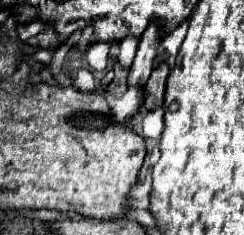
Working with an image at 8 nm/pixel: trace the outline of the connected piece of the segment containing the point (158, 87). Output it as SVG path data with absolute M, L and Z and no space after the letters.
M162 62L158 68L154 68L148 84L144 86L144 108L146 110L156 110L162 106L168 72L170 72L170 68L166 62Z

